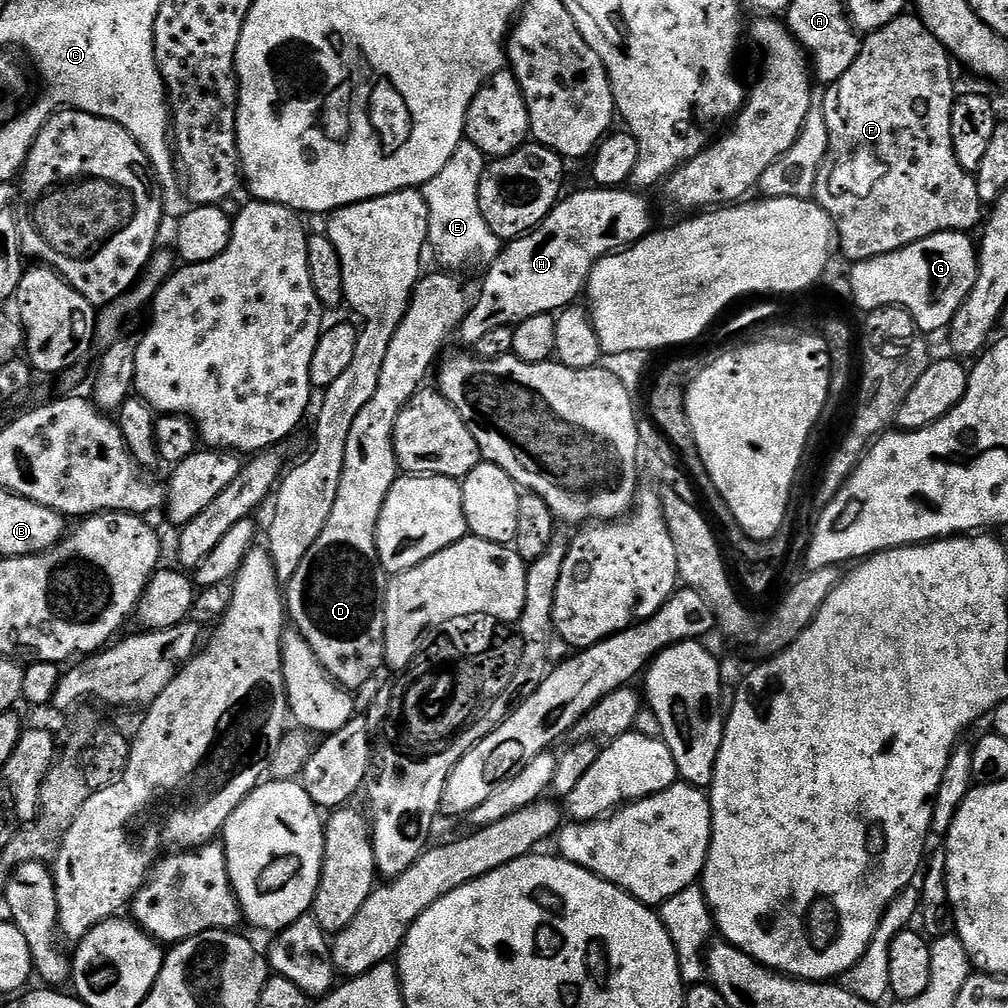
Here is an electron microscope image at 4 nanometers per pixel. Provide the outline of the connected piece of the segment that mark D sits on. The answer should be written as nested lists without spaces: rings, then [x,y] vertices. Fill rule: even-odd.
[[[447,270],[435,271],[429,276],[428,273],[421,275],[416,283],[408,309],[396,333],[390,338],[390,350],[386,350],[386,362],[382,362],[378,390],[374,390],[374,398],[362,406],[362,414],[358,414],[358,418],[354,418],[354,426],[350,426],[334,510],[330,510],[330,518],[322,534],[318,534],[318,542],[306,550],[306,558],[302,558],[298,570],[294,570],[294,578],[286,584],[287,619],[309,644],[332,680],[347,690],[355,690],[362,682],[375,677],[384,664],[384,596],[388,593],[390,576],[378,558],[376,527],[386,494],[390,494],[393,482],[398,479],[398,465],[392,449],[394,422],[408,399],[423,385],[420,383],[427,378],[432,363],[433,368],[437,363],[448,335],[459,329],[470,307],[470,296],[464,293],[460,285],[461,277]]]

